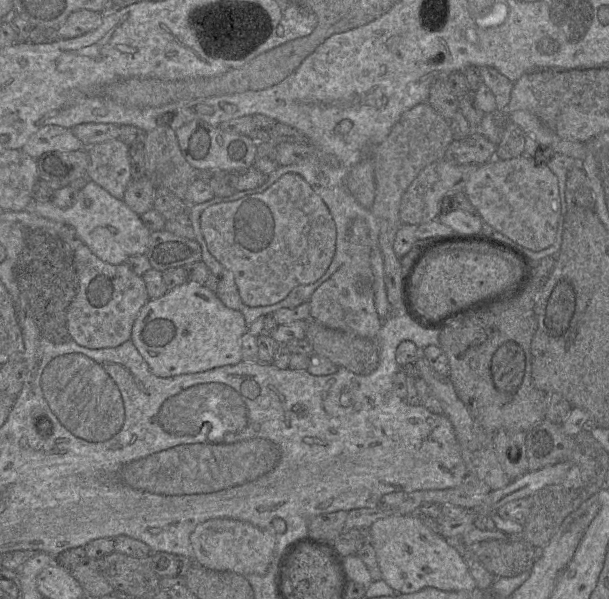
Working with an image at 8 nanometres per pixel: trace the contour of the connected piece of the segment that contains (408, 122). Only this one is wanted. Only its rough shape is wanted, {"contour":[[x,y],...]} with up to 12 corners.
{"contour":[[428,102],[405,111],[373,149],[375,198],[391,315],[404,315],[393,250],[402,196],[444,158],[449,121]]}

